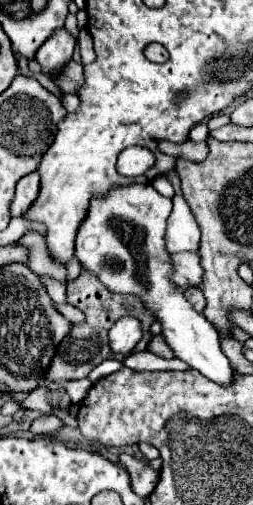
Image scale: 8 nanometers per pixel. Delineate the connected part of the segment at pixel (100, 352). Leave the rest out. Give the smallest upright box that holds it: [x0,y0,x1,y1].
[45,271,155,382]

